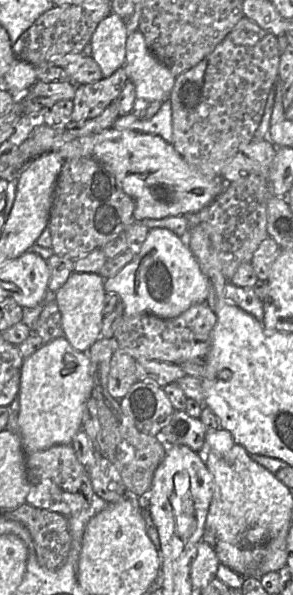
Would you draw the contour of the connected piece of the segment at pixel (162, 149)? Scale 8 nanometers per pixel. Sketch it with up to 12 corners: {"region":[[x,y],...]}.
{"region":[[110,127],[65,142],[106,164],[135,221],[198,213],[226,186],[156,134]]}

